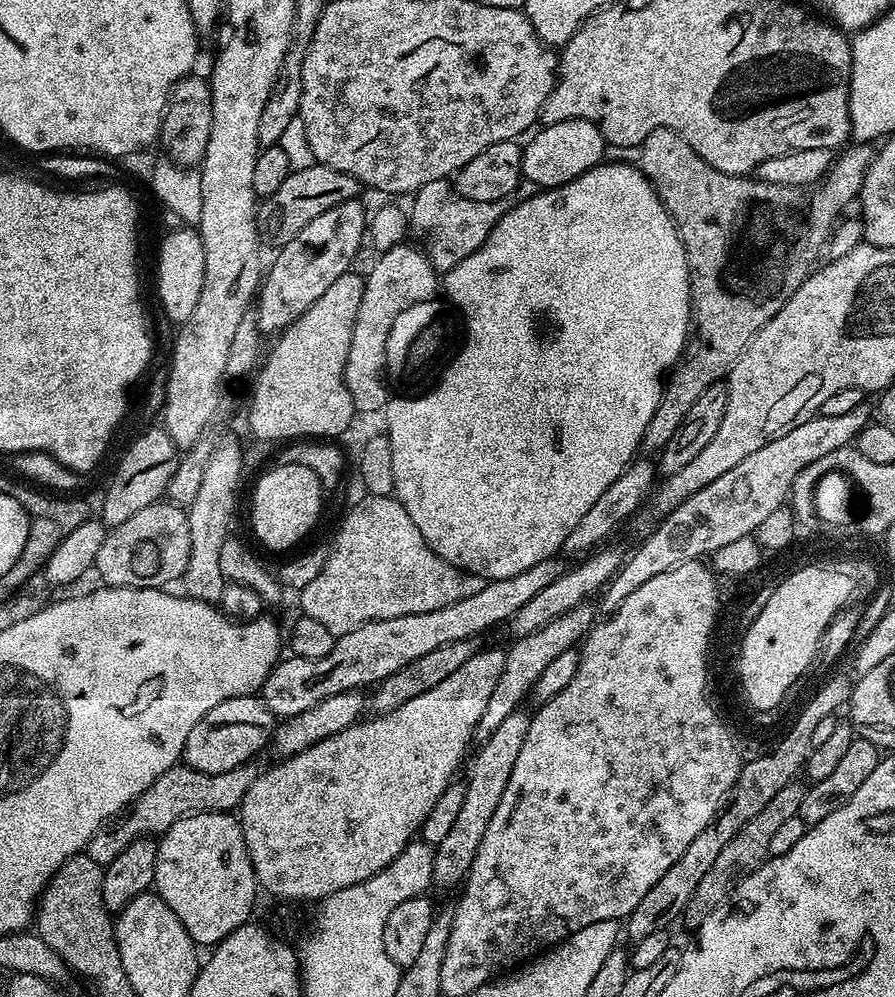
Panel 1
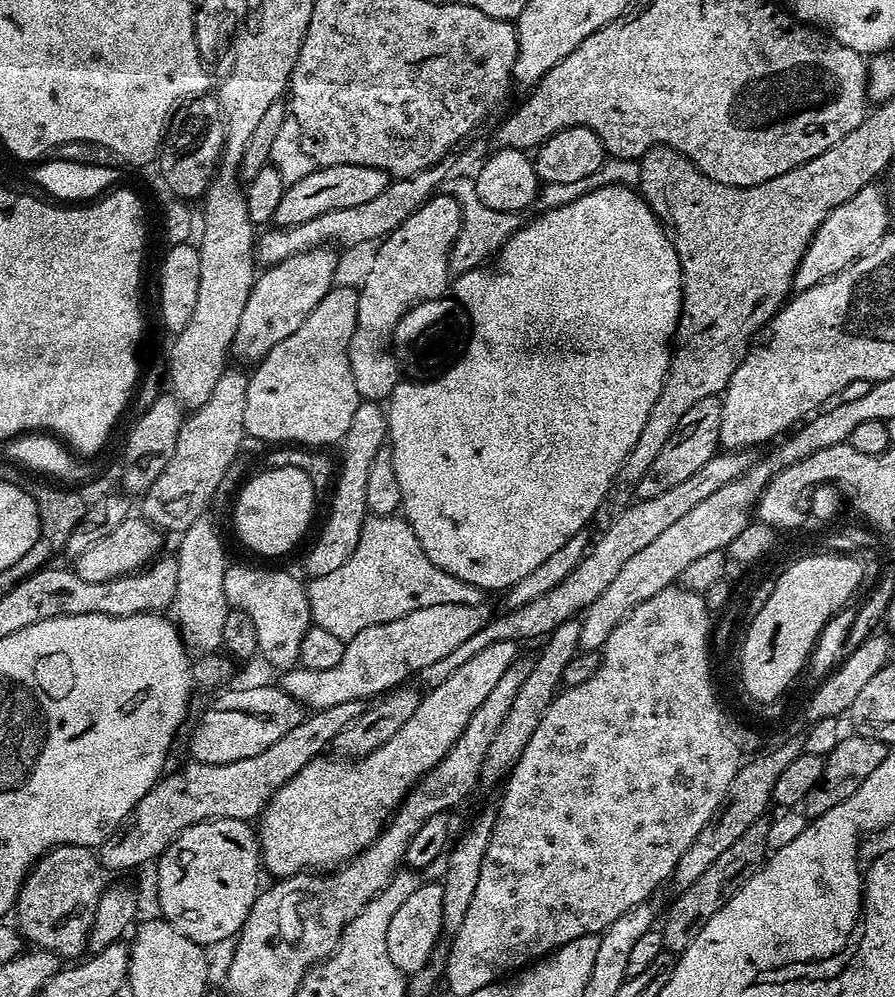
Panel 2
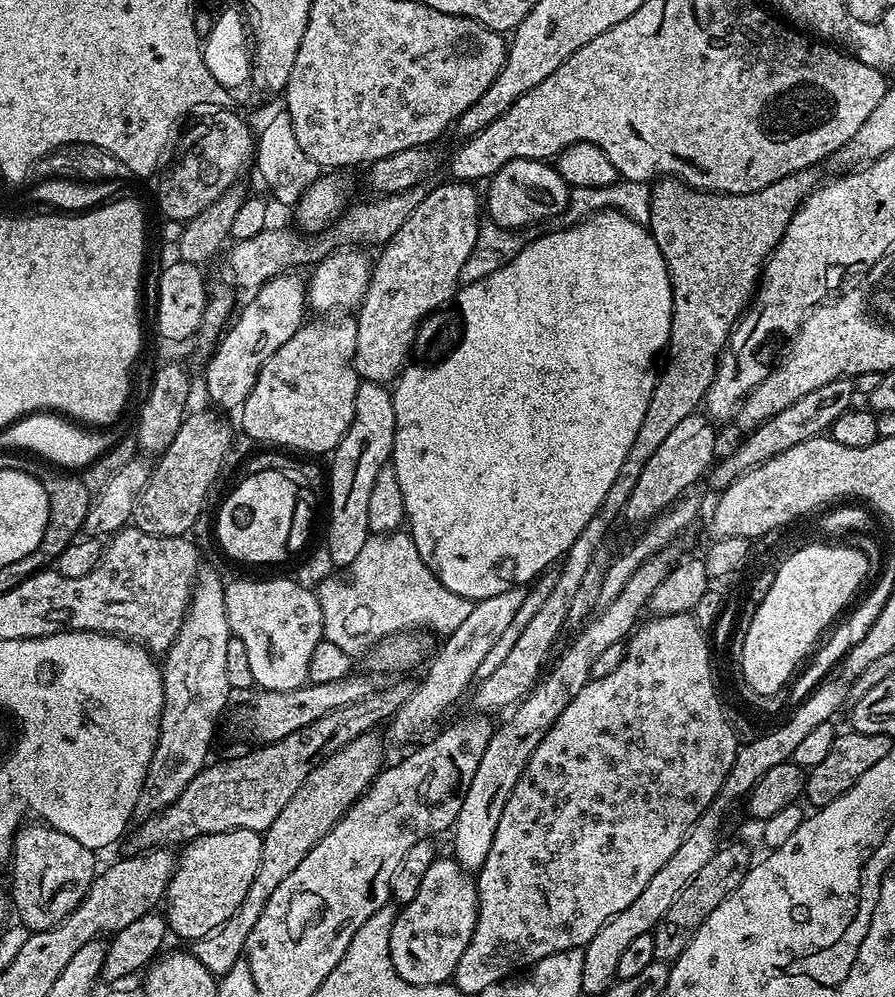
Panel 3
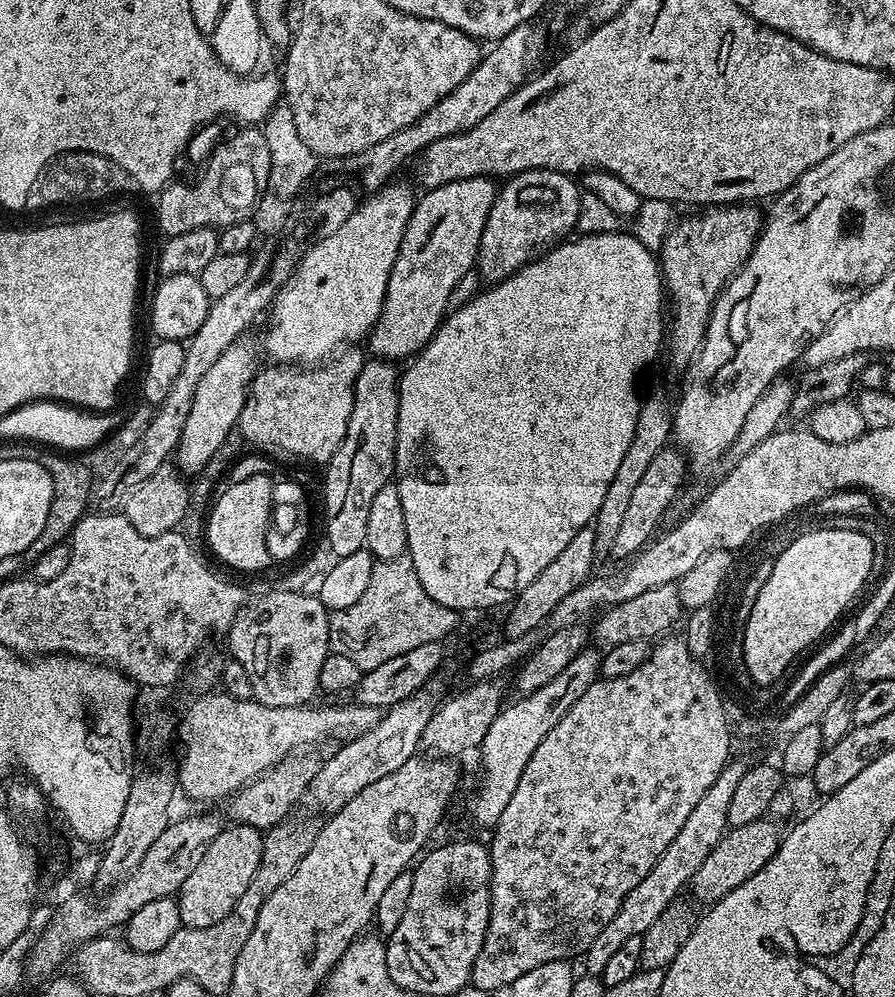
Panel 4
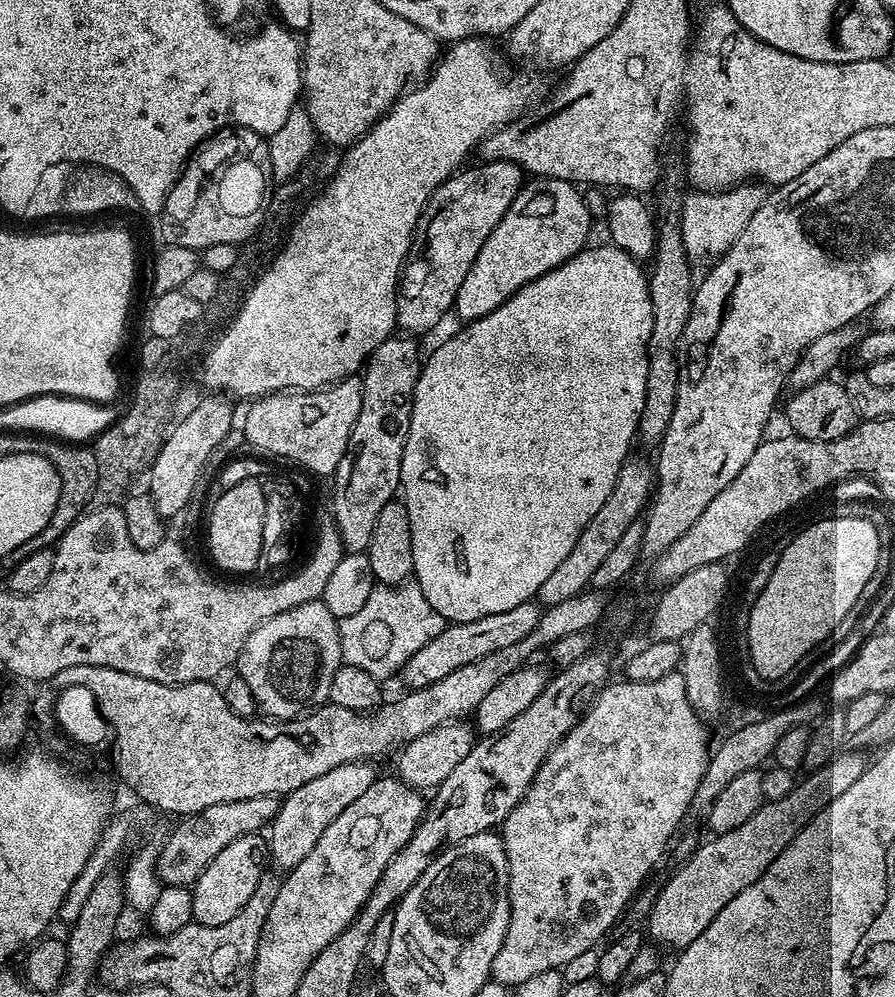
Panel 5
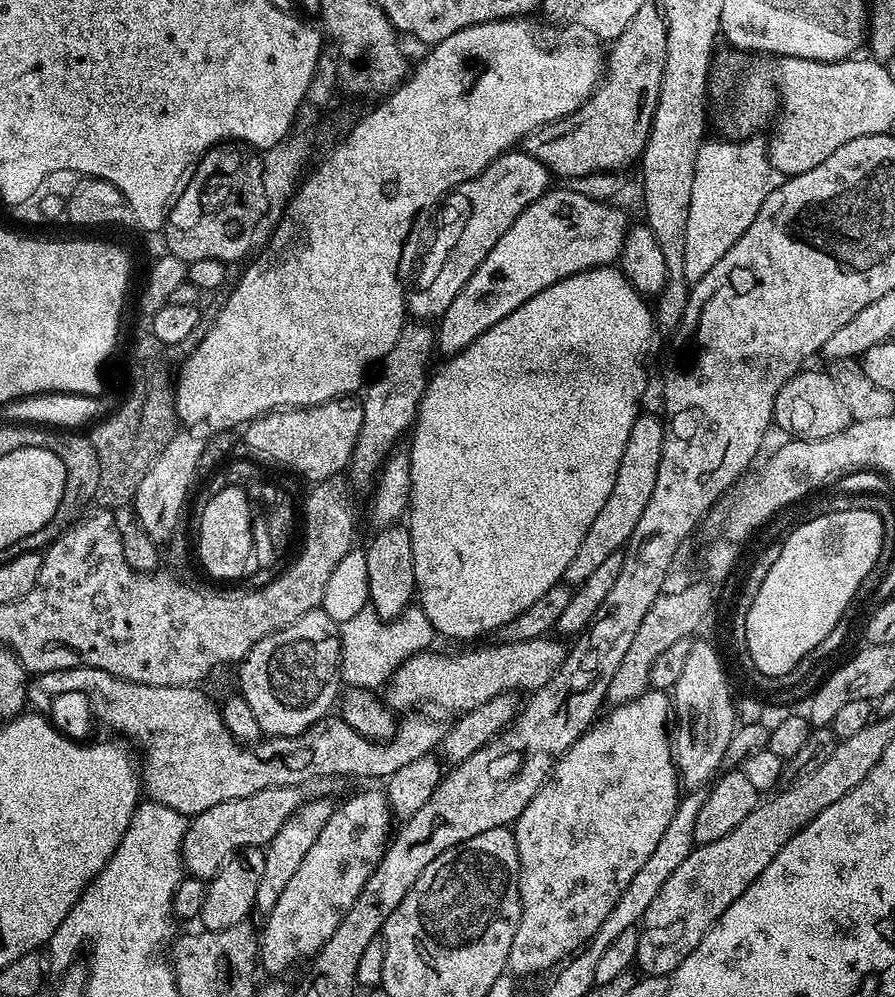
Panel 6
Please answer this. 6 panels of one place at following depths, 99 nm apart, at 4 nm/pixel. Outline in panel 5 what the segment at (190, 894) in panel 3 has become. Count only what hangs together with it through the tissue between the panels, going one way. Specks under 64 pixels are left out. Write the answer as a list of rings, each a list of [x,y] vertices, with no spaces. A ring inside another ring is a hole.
[[[253,834],[234,838],[234,842],[230,842],[230,846],[226,846],[226,850],[221,850],[218,853],[218,858],[211,860],[206,866],[206,870],[202,870],[202,874],[195,884],[191,885],[192,897],[194,898],[193,921],[202,926],[222,926],[222,922],[230,922],[230,918],[234,918],[234,914],[238,914],[238,910],[242,910],[242,906],[246,906],[250,894],[254,894],[254,886],[258,886],[260,877],[265,875],[264,860],[266,864],[267,856],[268,845],[263,835]]]

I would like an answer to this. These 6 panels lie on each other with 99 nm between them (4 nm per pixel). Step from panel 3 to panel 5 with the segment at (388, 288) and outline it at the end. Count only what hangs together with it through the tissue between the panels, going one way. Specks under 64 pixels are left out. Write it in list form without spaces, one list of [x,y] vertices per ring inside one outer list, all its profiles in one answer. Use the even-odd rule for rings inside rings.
[[[489,160],[480,162],[477,168],[465,167],[437,188],[436,193],[426,202],[424,212],[420,216],[416,235],[412,237],[412,249],[408,252],[396,290],[396,328],[401,333],[428,332],[447,312],[453,311],[458,286],[466,282],[466,274],[470,274],[470,266],[474,266],[474,258],[478,258],[482,242],[486,242],[494,226],[502,222],[502,214],[510,210],[510,202],[518,198],[525,183],[526,173],[519,164],[511,164],[509,160]]]

